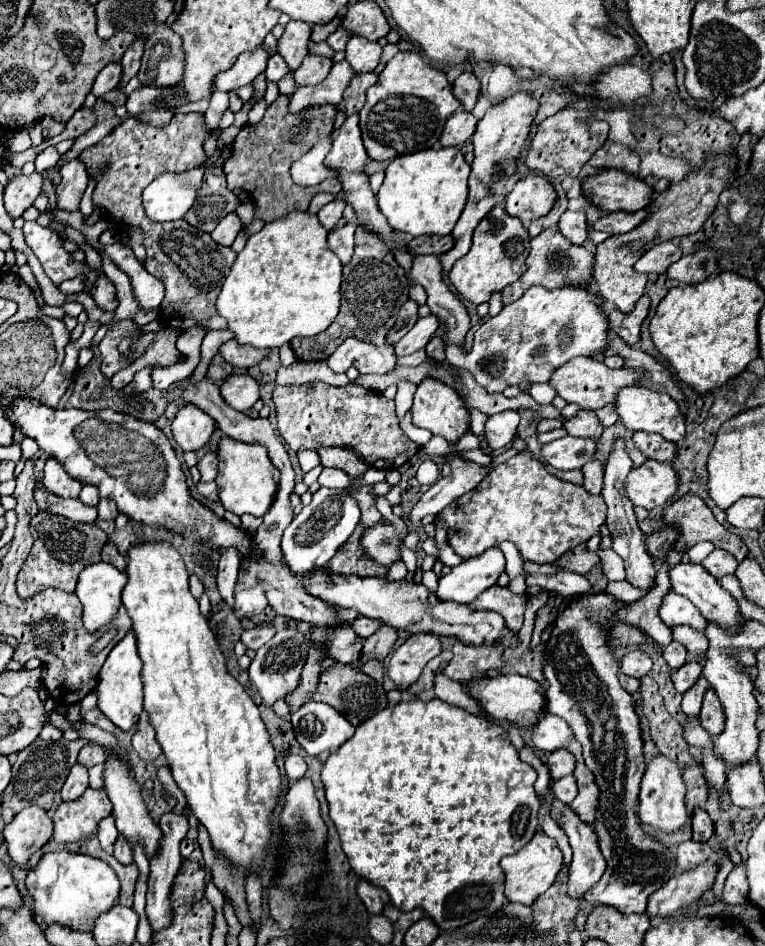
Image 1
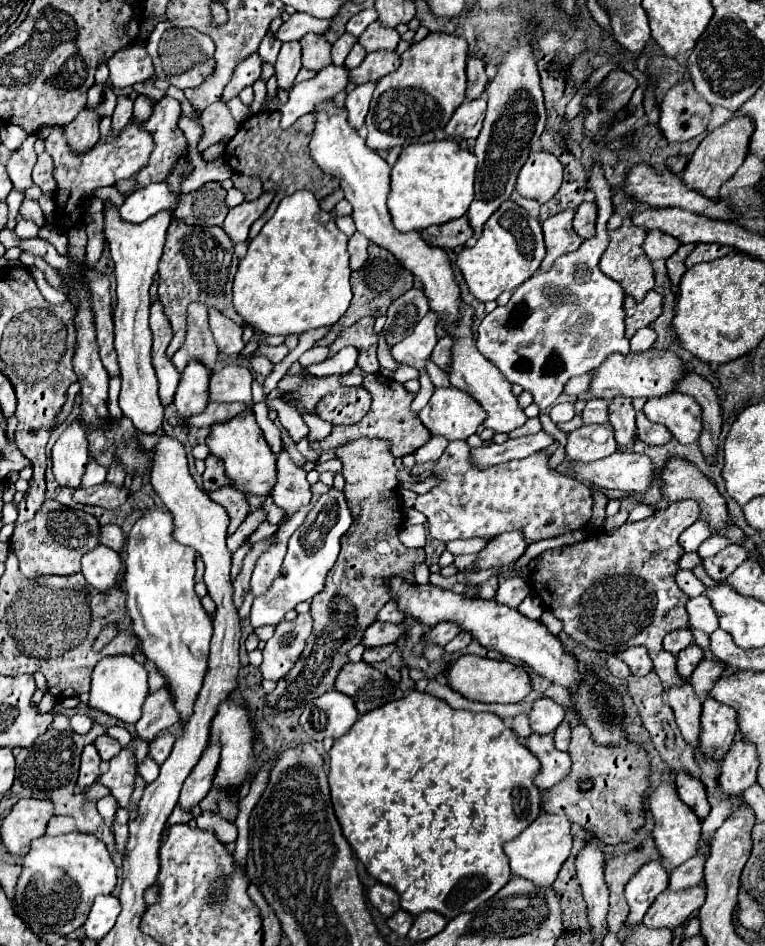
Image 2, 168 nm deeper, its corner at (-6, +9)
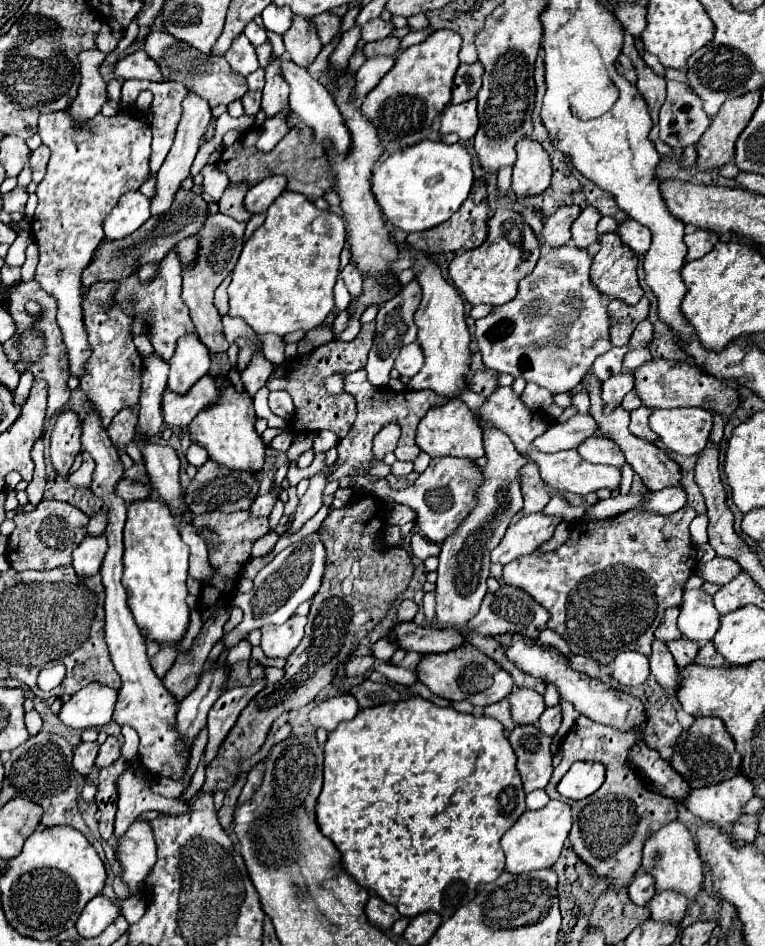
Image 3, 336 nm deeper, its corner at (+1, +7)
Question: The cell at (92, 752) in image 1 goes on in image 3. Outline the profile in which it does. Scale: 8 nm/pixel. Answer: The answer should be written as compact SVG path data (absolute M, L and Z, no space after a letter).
M109 736L107 742L99 748L99 756L97 756L97 760L95 760L95 766L97 766L97 768L107 768L107 766L113 764L119 756L121 756L121 744L119 744L117 738Z

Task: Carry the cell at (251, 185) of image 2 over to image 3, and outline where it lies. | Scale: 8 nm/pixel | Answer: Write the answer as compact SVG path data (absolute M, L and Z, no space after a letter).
M245 184L229 186L229 188L223 192L223 198L219 200L219 212L221 212L221 214L227 214L227 216L231 216L231 218L235 218L235 220L249 222L249 218L251 218L253 214L247 212L245 206L243 206L245 192L247 192L247 186L245 186Z

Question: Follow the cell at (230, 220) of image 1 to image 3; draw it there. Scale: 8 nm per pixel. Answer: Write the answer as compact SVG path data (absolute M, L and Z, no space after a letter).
M269 176L255 184L253 188L249 188L245 196L245 208L251 214L267 212L267 208L273 204L273 200L281 196L281 192L285 192L285 188L287 188L285 176Z

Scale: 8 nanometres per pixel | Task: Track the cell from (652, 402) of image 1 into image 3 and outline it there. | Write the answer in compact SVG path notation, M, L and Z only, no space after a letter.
M705 408L653 410L649 422L651 430L669 450L683 456L695 456L707 446L713 414Z

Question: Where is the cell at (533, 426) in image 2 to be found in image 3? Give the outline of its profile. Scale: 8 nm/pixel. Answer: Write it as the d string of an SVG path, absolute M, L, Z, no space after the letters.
M463 392L461 400L469 406L469 410L475 416L477 426L483 430L487 464L481 470L485 480L481 488L477 488L477 504L473 512L469 512L469 516L459 524L457 532L445 538L445 542L441 544L439 568L437 568L439 578L437 578L437 590L435 590L439 628L461 628L477 614L477 608L481 606L481 600L487 594L485 580L489 578L489 554L503 540L511 518L523 510L519 470L525 464L525 458L519 456L509 436L505 436L501 430L493 428L481 418L481 406L485 404L487 398L475 392Z

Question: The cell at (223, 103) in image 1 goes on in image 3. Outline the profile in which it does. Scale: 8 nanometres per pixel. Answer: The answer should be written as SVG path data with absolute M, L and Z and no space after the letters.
M245 34L237 36L237 40L233 40L231 48L225 52L225 60L229 62L231 70L235 70L243 76L247 76L259 68L255 48L253 48L253 44L249 44Z

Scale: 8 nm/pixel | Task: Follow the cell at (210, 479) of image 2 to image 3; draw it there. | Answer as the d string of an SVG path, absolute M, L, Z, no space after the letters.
M213 460L205 462L191 484L185 490L185 504L193 516L205 514L205 512L237 512L237 510L249 510L255 496L259 492L259 478L251 472L243 470L231 470L225 466L217 466Z

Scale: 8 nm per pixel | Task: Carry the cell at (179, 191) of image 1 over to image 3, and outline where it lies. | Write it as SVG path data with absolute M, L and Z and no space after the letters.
M127 192L103 220L107 240L119 240L133 234L149 218L149 198L141 192Z

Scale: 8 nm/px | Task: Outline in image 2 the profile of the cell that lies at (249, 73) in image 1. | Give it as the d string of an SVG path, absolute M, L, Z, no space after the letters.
M296 12L294 16L290 16L290 20L286 20L280 30L274 34L280 42L288 42L288 40L300 40L304 34L308 32L316 32L316 34L324 34L324 30L330 26L330 20L318 20L306 12Z

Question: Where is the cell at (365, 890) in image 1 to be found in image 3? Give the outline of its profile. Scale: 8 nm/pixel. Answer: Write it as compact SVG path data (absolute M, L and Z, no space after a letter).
M371 896L369 898L365 912L367 912L367 920L373 926L381 928L381 930L389 930L401 918L401 914L397 912L397 908L393 908L391 904L383 902L379 896Z

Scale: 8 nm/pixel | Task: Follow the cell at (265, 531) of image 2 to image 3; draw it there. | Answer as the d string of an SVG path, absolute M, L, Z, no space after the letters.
M269 532L269 534L265 534L263 538L259 538L259 540L255 542L251 556L255 556L255 558L257 558L257 556L267 556L269 552L273 552L277 540L279 540L279 534L277 534L277 532Z

